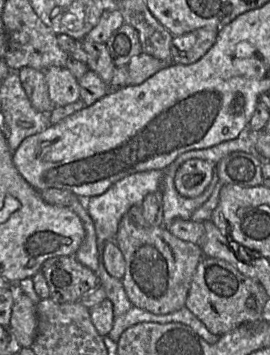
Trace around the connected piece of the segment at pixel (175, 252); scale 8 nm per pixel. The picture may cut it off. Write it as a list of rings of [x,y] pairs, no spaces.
[[[141,205],[132,206],[123,215],[115,241],[125,261],[125,274],[121,281],[132,306],[157,315],[169,314],[185,306],[195,270],[204,257],[199,245],[175,237],[163,226],[148,225],[143,217]]]

